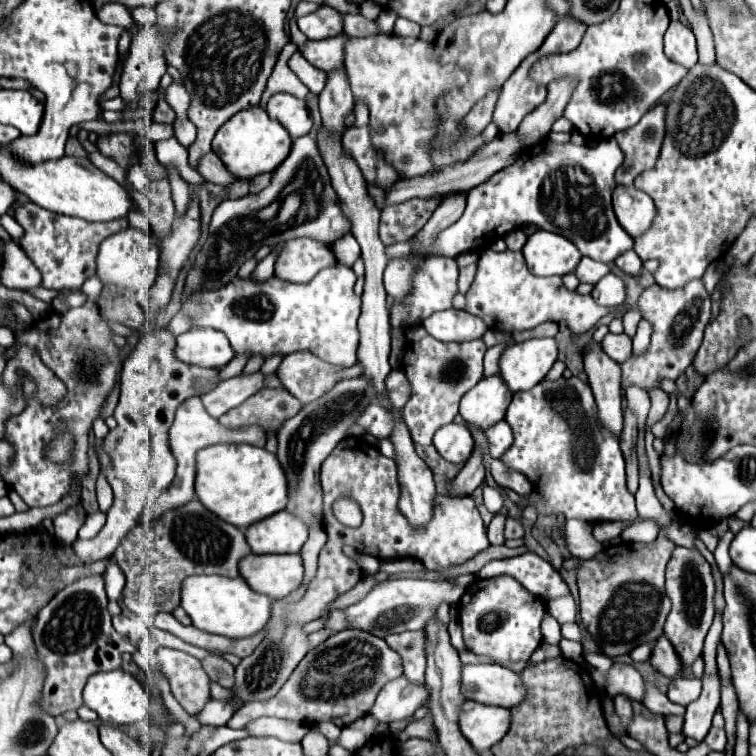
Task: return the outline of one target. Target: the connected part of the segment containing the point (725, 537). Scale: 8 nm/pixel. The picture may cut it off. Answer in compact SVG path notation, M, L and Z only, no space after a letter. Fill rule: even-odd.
M725 532L719 537L718 545L714 551L714 557L723 576L729 572L732 560L729 555L729 546L735 535L732 532Z

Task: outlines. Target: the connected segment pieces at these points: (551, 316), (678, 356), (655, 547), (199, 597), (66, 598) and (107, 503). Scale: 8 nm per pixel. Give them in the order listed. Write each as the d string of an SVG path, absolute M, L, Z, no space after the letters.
M513 250L481 252L475 280L465 298L467 298L465 310L469 314L479 316L487 324L487 328L507 334L513 334L517 330L531 330L543 322L565 324L571 332L585 334L587 330L595 328L595 324L605 314L609 312L625 314L635 308L635 306L613 306L613 308L599 306L591 296L581 296L577 292L567 290L563 286L561 276L549 276L549 278L533 276L525 264L523 254Z
M693 280L681 290L667 290L653 284L643 290L637 306L641 310L641 316L647 318L647 322L651 322L653 334L651 344L643 354L639 356L633 354L621 364L623 370L621 386L623 388L639 386L641 390L649 392L653 388L661 388L663 378L677 380L691 366L695 352L703 342L703 330L711 318L711 300L703 288L703 282Z
M659 534L657 540L651 544L623 542L617 546L607 546L593 560L581 562L577 570L577 584L579 584L579 596L581 596L579 614L581 614L585 630L591 634L601 654L609 658L623 656L623 654L629 654L635 646L645 642L655 642L659 636L663 636L663 624L671 610L671 602L665 596L665 566L671 558L673 548L675 544L667 540L663 534Z
M191 576L183 582L181 590L181 608L191 616L193 626L227 638L245 638L259 632L271 618L271 604L269 596L253 592L243 578Z
M103 574L81 576L75 584L57 592L39 612L31 632L37 660L45 666L39 706L51 716L61 716L83 704L83 684L87 684L89 676L121 668L121 654L125 652L125 646L121 636L111 626Z
M103 476L97 478L97 500L99 500L99 510L109 512L109 508L113 504L113 492Z

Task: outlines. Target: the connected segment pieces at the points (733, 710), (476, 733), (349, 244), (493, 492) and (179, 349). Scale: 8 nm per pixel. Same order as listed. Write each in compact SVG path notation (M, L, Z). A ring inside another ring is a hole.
M721 680L721 712L725 716L725 732L727 732L727 738L729 738L727 748L735 744L735 716L737 716L737 708L739 708L739 702L737 702L737 696L735 696L733 682L723 682Z
M467 700L461 706L459 728L475 750L489 750L505 736L509 728L509 710Z
M351 234L339 238L339 240L333 244L333 248L335 248L337 260L339 260L341 264L345 264L345 266L352 267L359 256L361 256L359 244L355 239L355 236L351 236Z
M485 485L483 488L483 500L487 509L493 513L493 500L497 507L503 507L504 496L501 494L499 489Z
M191 328L177 336L175 356L187 364L205 368L223 368L235 356L227 336L211 328Z

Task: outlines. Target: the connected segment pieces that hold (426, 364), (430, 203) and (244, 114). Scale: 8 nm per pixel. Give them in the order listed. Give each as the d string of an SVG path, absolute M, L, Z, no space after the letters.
M425 336L419 342L409 344L403 358L403 370L411 384L411 398L403 408L403 418L417 444L431 446L435 430L443 424L453 422L453 418L459 414L459 402L463 394L483 378L485 350L487 346L483 344L483 340L443 344L433 336Z
M441 196L411 198L401 204L391 204L381 210L379 236L385 246L411 240L431 218L441 204Z
M251 106L231 116L217 130L213 138L213 152L223 160L223 164L227 166L227 170L231 170L231 174L235 174L241 180L249 180L257 174L273 172L289 156L291 144L293 140L289 132L277 120L269 118L269 114L263 108Z

